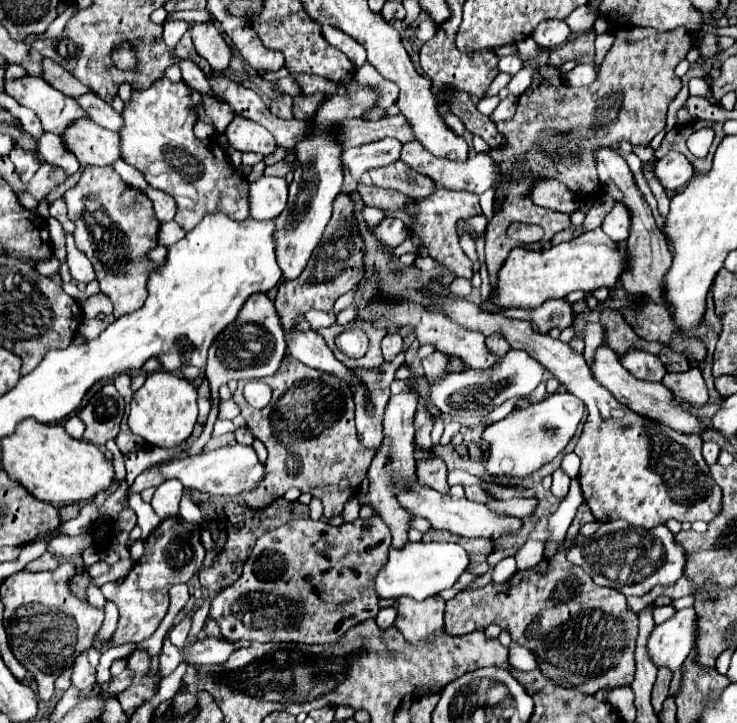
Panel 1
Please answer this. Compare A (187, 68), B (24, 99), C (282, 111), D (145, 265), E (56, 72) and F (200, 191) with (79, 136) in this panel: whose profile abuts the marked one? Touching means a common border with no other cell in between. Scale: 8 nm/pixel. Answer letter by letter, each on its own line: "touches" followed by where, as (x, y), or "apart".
A: apart
B: touches (70, 122)
C: apart
D: touches (97, 165)
E: apart
F: touches (118, 144)

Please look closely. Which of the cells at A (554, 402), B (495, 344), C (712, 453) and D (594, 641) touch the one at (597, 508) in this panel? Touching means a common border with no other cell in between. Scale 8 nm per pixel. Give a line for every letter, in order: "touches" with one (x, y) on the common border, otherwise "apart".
A: touches (577, 398)
B: touches (503, 338)
C: touches (702, 455)
D: touches (590, 510)

